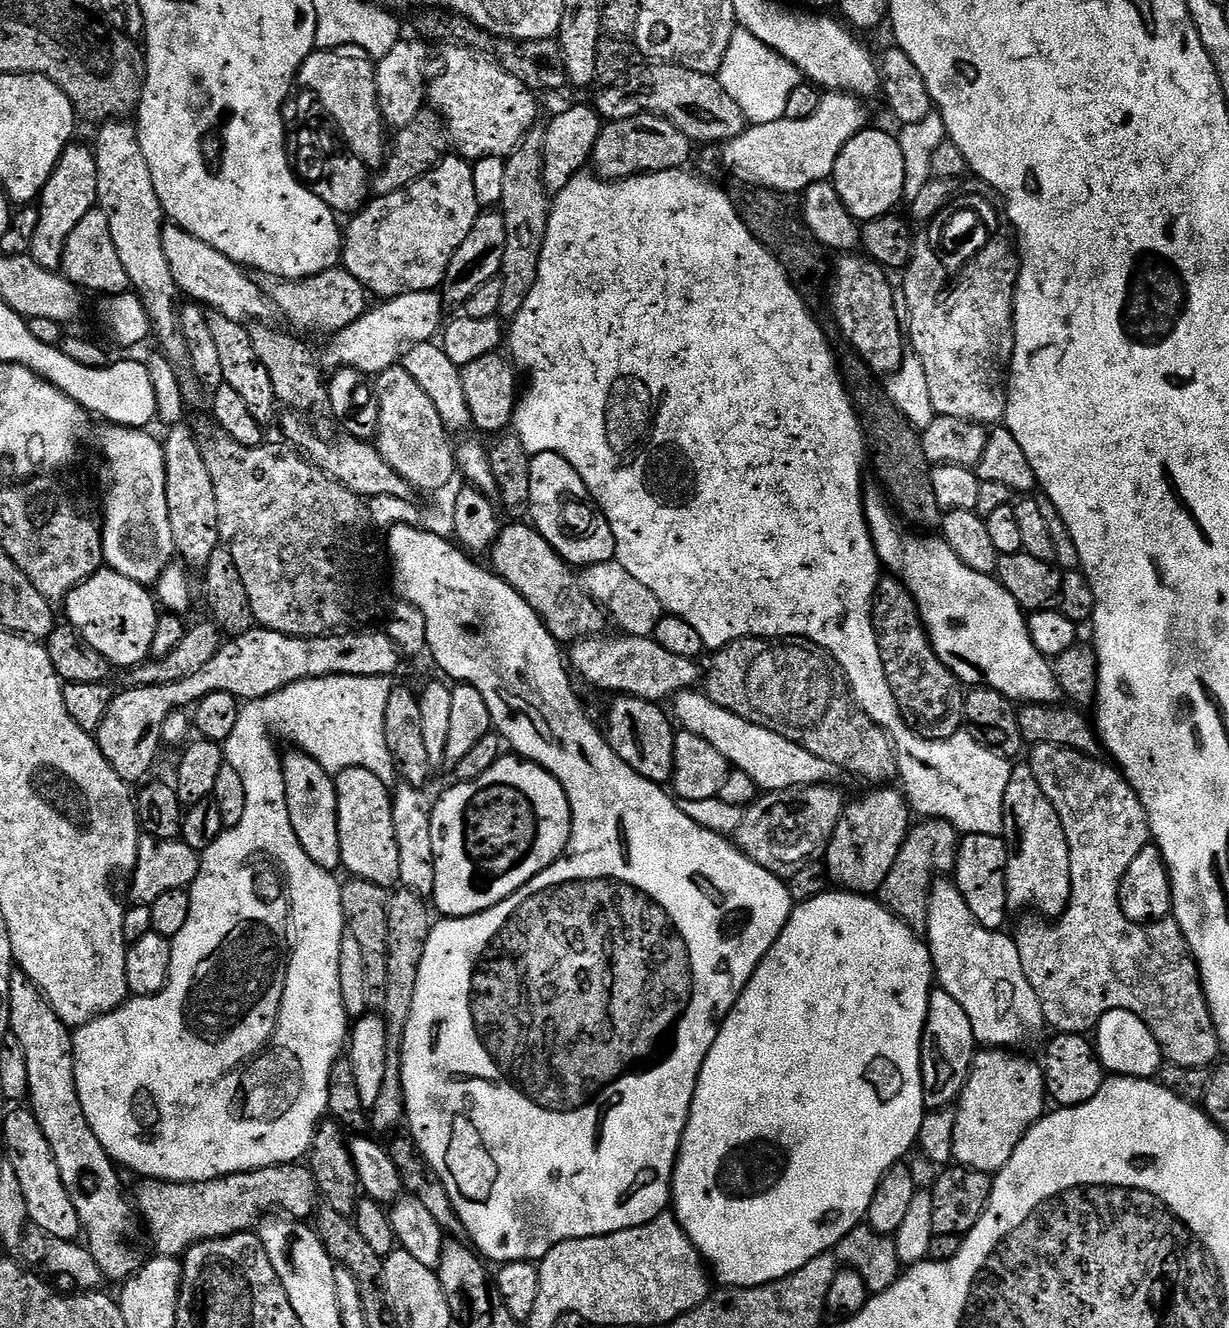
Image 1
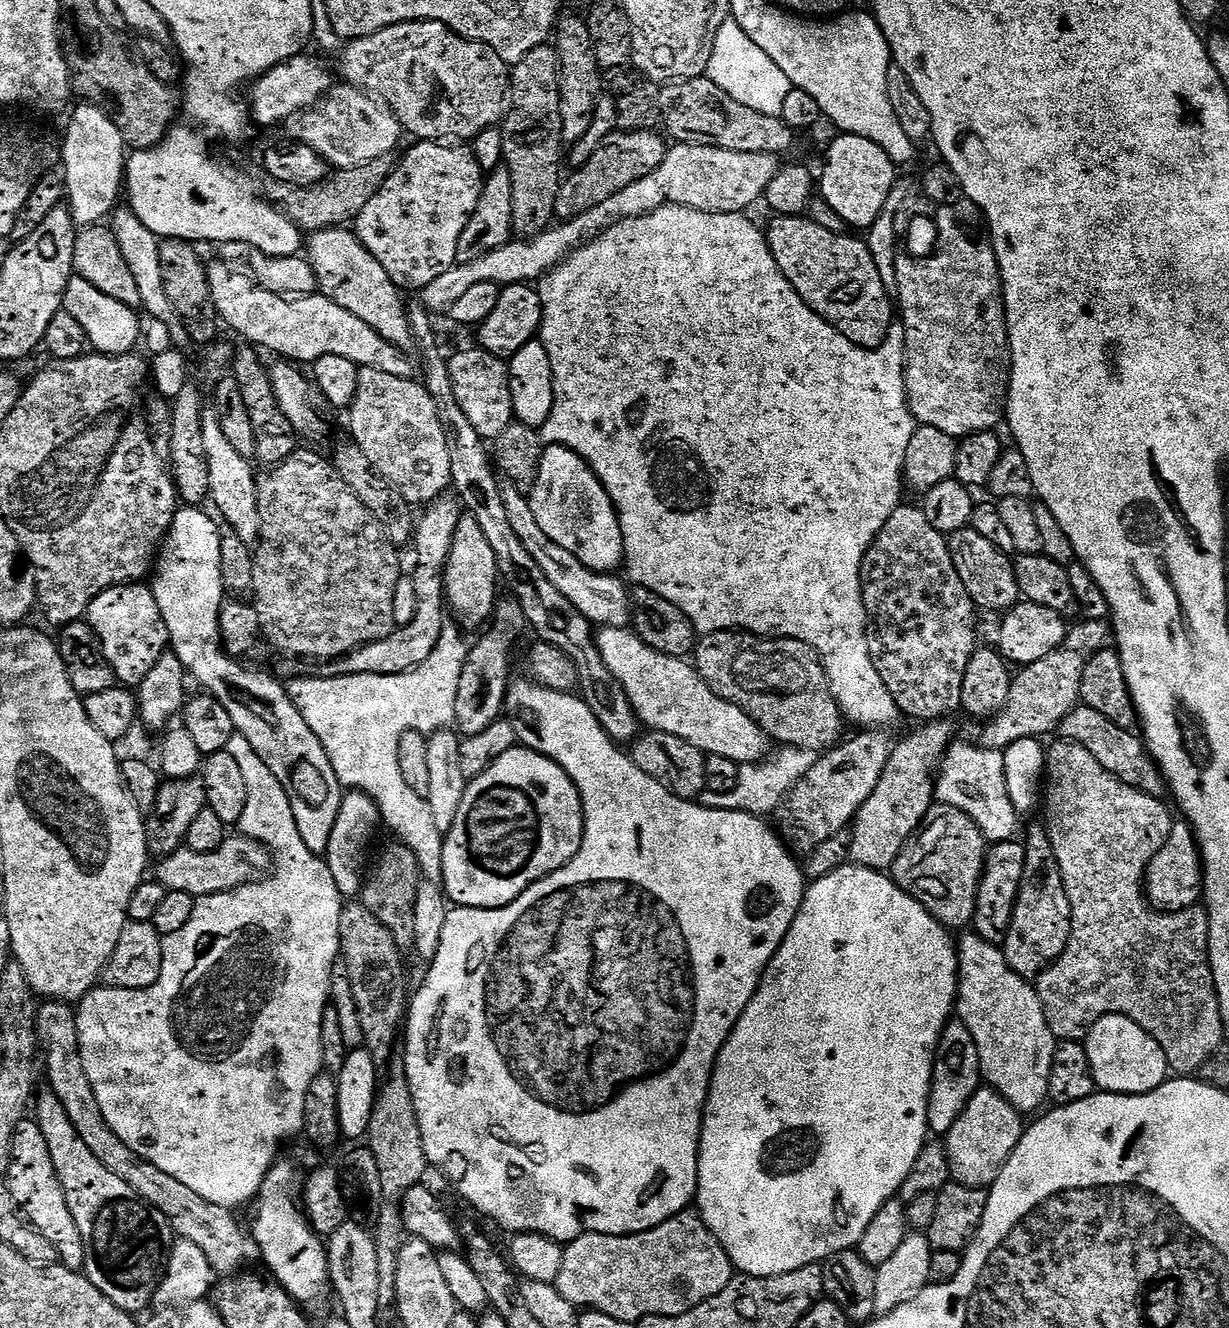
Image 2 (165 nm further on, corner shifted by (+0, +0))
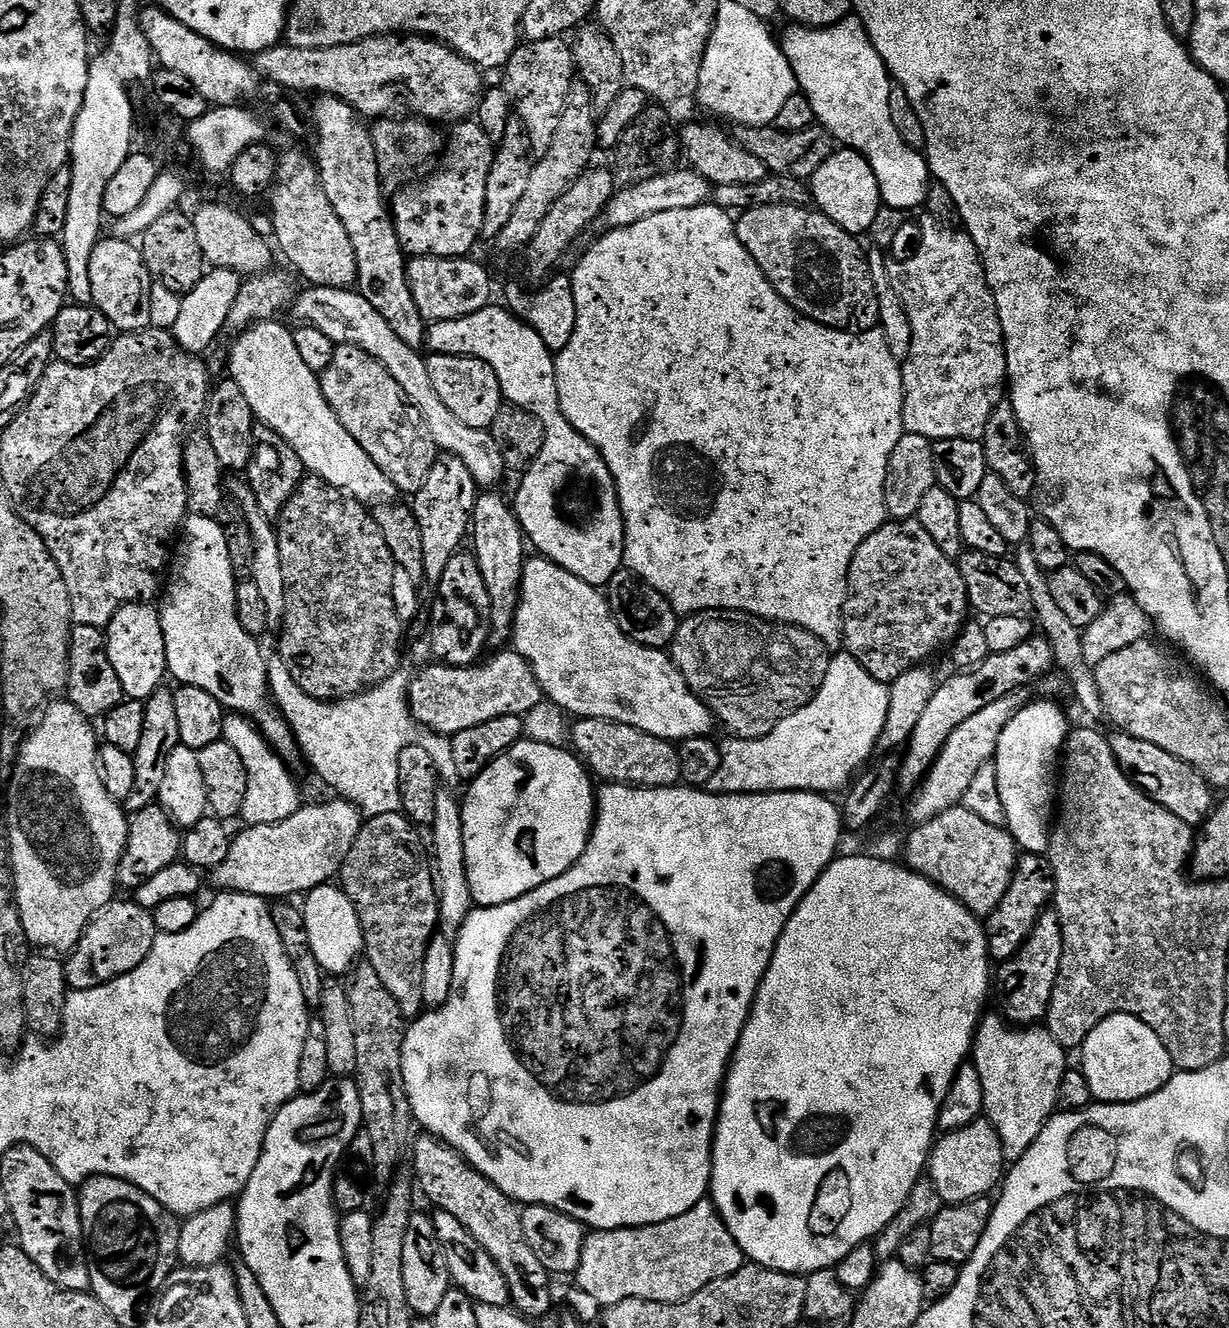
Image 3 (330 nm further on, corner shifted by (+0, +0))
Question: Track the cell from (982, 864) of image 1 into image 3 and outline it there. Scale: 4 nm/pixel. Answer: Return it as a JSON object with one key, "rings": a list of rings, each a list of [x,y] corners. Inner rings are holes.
{"rings":[[[1024,852],[1017,859],[1010,890],[1006,890],[1002,902],[998,902],[998,910],[994,910],[994,914],[990,914],[983,921],[988,955],[997,965],[1005,964],[1019,954],[1026,938],[1030,938],[1030,930],[1034,930],[1040,915],[1049,911],[1055,894],[1054,870],[1047,855]]]}

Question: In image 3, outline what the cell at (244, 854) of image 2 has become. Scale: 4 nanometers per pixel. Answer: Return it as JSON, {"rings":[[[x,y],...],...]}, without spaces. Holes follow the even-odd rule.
{"rings":[[[332,798],[329,804],[312,804],[301,806],[297,812],[290,814],[277,824],[253,824],[245,827],[245,832],[232,836],[230,854],[226,854],[222,864],[211,869],[210,876],[214,883],[228,894],[246,896],[263,896],[273,898],[297,898],[312,892],[318,886],[335,881],[340,875],[342,862],[346,862],[346,854],[350,854],[350,846],[354,846],[354,838],[358,838],[358,830],[362,823],[359,808],[349,804],[347,800]]]}

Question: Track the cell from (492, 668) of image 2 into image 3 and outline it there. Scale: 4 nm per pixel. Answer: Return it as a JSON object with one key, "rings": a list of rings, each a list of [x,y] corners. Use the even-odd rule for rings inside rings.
{"rings":[[[484,490],[476,497],[474,514],[472,515],[472,527],[470,529],[470,548],[478,562],[478,570],[482,570],[482,578],[486,582],[486,590],[490,590],[492,599],[492,634],[490,637],[493,645],[500,644],[512,635],[512,623],[516,621],[516,611],[520,601],[520,583],[524,577],[526,555],[526,537],[522,526],[516,517],[515,507],[504,496],[499,496],[499,491]]]}

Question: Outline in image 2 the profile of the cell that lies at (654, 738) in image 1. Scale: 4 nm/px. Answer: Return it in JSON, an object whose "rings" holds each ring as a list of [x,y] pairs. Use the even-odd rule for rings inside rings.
{"rings":[[[416,302],[413,307],[411,305],[407,311],[415,347],[420,347],[420,356],[424,359],[422,383],[430,398],[434,398],[434,406],[438,406],[438,422],[442,422],[442,430],[446,434],[446,447],[450,450],[452,488],[467,515],[472,516],[478,526],[482,526],[486,538],[490,541],[503,587],[505,584],[512,591],[509,592],[511,599],[516,600],[518,606],[522,606],[522,614],[526,618],[528,628],[536,631],[535,639],[542,644],[553,644],[558,650],[562,650],[562,654],[566,654],[566,658],[574,662],[578,677],[578,695],[586,702],[586,706],[590,706],[590,710],[594,710],[594,718],[598,718],[608,737],[617,742],[635,741],[642,732],[640,719],[636,716],[628,695],[624,693],[623,686],[616,681],[614,674],[610,674],[606,662],[596,649],[593,624],[581,614],[578,606],[574,606],[574,602],[570,602],[570,598],[566,598],[566,594],[562,594],[562,590],[558,590],[558,586],[554,586],[554,582],[550,582],[550,578],[546,578],[542,566],[534,562],[534,557],[527,552],[526,546],[522,546],[522,540],[518,538],[518,534],[514,534],[514,529],[510,526],[510,518],[506,515],[504,491],[490,455],[489,445],[480,437],[478,430],[470,426],[462,406],[458,406],[458,398],[454,398],[454,385],[450,383],[448,361],[445,353],[440,353],[440,348],[436,345],[436,332],[432,329],[433,313],[420,302]]]}

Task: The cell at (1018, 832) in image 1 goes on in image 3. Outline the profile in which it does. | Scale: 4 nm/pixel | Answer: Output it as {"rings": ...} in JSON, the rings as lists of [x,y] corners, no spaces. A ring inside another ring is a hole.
{"rings":[[[1049,910],[1040,915],[1019,954],[995,969],[994,992],[1000,995],[1000,1004],[1004,1007],[1002,1015],[1009,1025],[1036,1026],[1047,1021],[1050,998],[1056,989],[1062,966],[1063,949],[1060,916],[1056,911]]]}

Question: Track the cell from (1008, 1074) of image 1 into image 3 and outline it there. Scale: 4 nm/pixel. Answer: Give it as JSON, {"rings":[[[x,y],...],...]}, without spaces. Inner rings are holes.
{"rings":[[[986,1118],[970,1122],[970,1126],[962,1126],[962,1130],[943,1133],[933,1143],[926,1169],[927,1179],[931,1180],[938,1190],[945,1205],[965,1204],[980,1196],[995,1193],[1005,1175],[1006,1161],[1002,1138]]]}

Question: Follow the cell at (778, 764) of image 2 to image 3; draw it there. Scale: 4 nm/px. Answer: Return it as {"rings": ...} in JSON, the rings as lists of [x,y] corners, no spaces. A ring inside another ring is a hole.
{"rings":[[[847,654],[839,655],[840,656],[833,655],[831,659],[829,659],[826,678],[811,702],[802,710],[798,710],[794,714],[782,718],[782,722],[778,722],[778,726],[774,726],[774,730],[770,730],[770,734],[766,734],[762,738],[754,738],[753,740],[724,738],[728,740],[721,739],[719,741],[720,753],[722,754],[722,766],[718,766],[717,772],[714,773],[714,778],[710,778],[707,791],[716,792],[720,796],[725,796],[726,794],[754,794],[755,792],[818,792],[821,794],[836,794],[832,792],[838,791],[839,788],[841,788],[841,790],[847,789],[849,785],[855,781],[861,769],[871,761],[868,759],[871,758],[872,751],[877,751],[880,736],[884,732],[886,718],[889,716],[889,698],[891,691],[887,685],[874,679],[853,656]]]}

